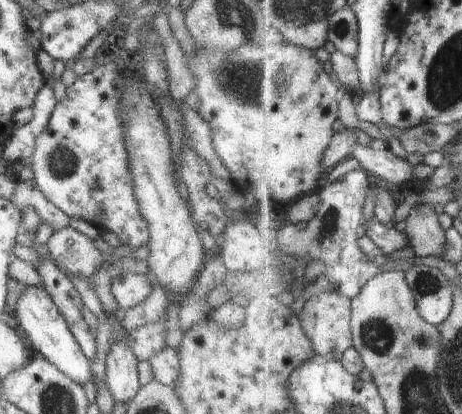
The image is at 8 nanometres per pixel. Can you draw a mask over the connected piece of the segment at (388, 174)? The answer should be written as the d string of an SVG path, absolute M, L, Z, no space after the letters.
M355 145L352 157L355 157L371 174L379 175L383 179L396 185L413 180L414 166L406 159L398 157L390 149L378 152L372 145Z

